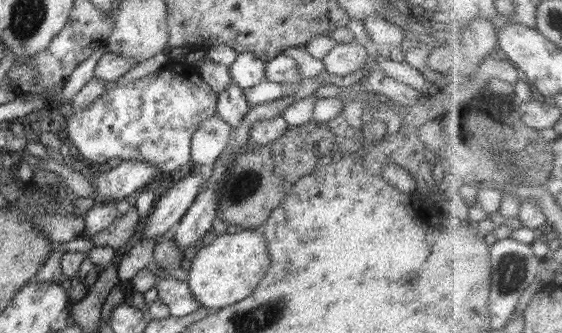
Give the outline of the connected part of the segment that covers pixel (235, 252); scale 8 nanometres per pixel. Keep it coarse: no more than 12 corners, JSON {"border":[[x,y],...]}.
{"border":[[231,229],[187,262],[211,311],[246,299],[270,269],[257,229]]}

